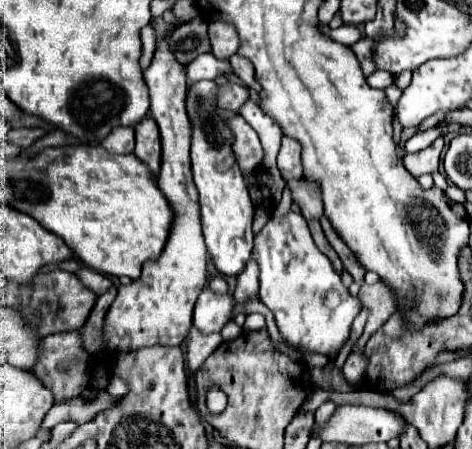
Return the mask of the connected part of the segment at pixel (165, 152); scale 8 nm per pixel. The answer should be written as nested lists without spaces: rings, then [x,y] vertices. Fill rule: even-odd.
[[[166,39],[160,41],[152,65],[144,73],[144,81],[150,91],[150,111],[162,135],[162,167],[158,175],[158,187],[174,211],[174,223],[162,257],[156,261],[146,261],[142,265],[142,275],[136,281],[118,287],[118,297],[112,303],[104,323],[104,339],[108,341],[106,347],[112,353],[136,351],[140,347],[150,347],[156,343],[180,345],[192,327],[194,303],[208,281],[208,251],[200,225],[198,193],[190,171],[192,127],[186,115],[188,85],[184,77],[184,65],[174,59],[166,45]]]

